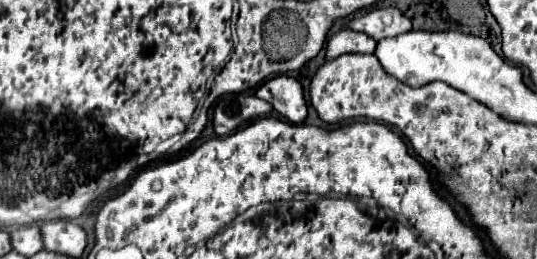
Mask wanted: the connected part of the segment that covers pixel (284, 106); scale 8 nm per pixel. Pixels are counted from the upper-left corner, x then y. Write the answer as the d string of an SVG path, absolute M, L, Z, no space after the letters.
M286 75L272 77L270 81L258 87L256 97L268 101L290 123L298 125L308 115L304 87L294 77L286 77Z

